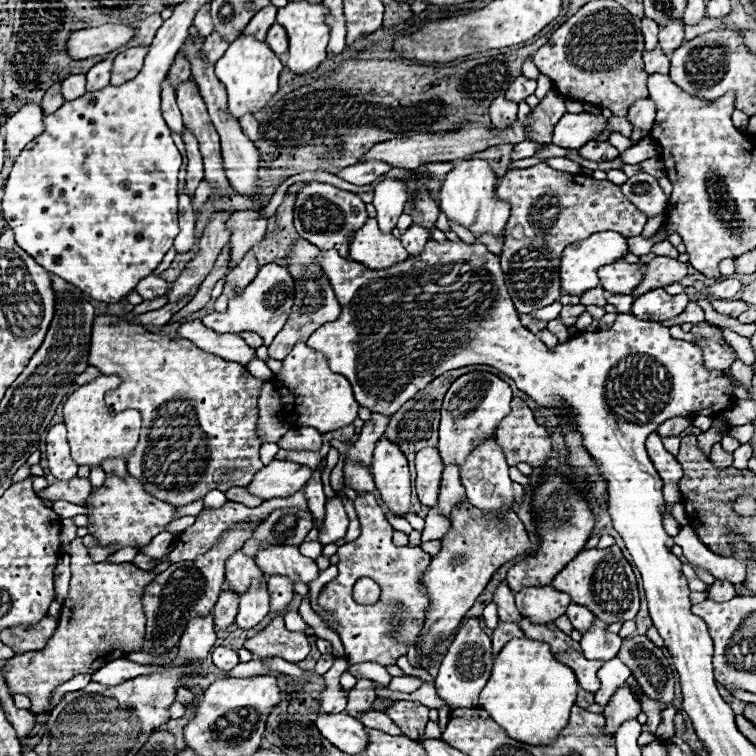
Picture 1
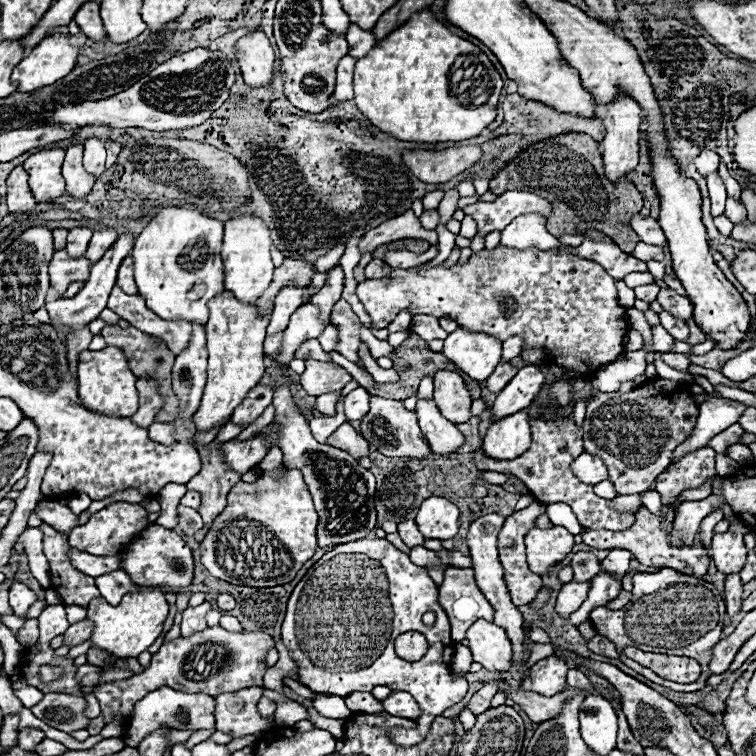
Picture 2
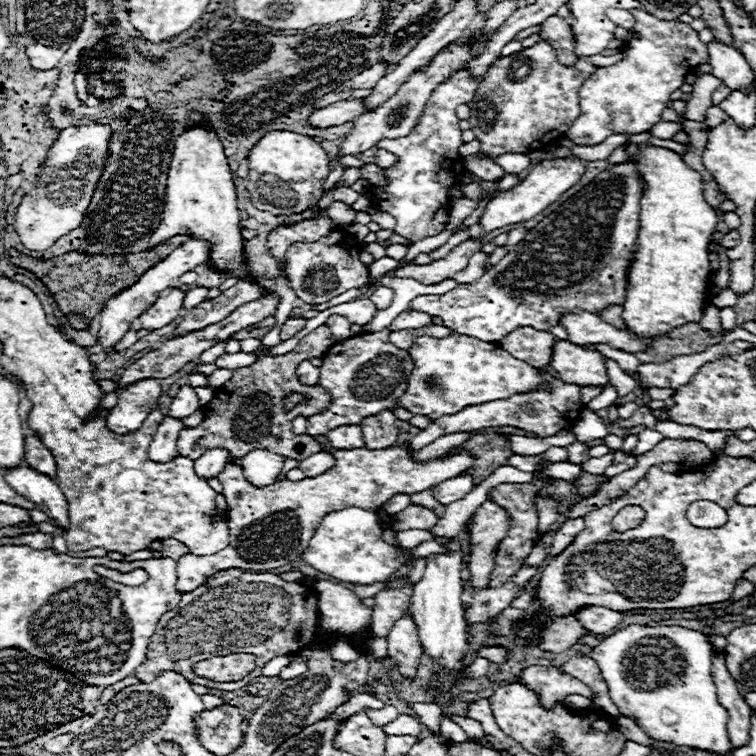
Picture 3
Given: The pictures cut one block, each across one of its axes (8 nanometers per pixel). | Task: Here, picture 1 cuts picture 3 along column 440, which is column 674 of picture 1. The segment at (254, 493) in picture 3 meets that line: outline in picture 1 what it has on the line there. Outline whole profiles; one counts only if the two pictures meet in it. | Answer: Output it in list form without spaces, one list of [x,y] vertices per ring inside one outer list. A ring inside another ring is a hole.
[[[652,432],[646,440],[646,450],[648,450],[648,456],[650,460],[654,462],[658,474],[662,476],[664,482],[678,482],[682,478],[682,468],[680,464],[676,462],[676,458],[664,450],[662,442],[660,442],[660,436],[656,432]]]

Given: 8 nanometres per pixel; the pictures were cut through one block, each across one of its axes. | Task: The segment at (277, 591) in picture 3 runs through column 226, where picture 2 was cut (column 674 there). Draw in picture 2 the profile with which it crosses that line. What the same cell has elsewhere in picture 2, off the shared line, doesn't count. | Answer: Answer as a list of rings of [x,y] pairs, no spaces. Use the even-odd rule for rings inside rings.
[[[662,568],[656,574],[636,572],[632,600],[620,610],[610,610],[606,606],[592,610],[590,622],[598,634],[602,634],[604,638],[608,638],[610,642],[616,644],[616,648],[620,652],[620,660],[628,668],[636,670],[638,674],[646,676],[648,680],[652,680],[664,688],[670,688],[676,692],[696,692],[696,690],[702,690],[708,682],[708,676],[710,676],[708,662],[710,662],[710,654],[712,654],[710,650],[720,640],[722,626],[724,626],[722,624],[724,612],[726,612],[724,598],[710,582],[696,578],[696,576],[680,574],[672,568]],[[626,646],[636,646],[646,652],[662,652],[662,654],[678,654],[678,656],[694,658],[700,662],[702,674],[696,680],[696,684],[692,684],[692,686],[664,680],[658,674],[654,674],[652,670],[648,670],[648,668],[632,662],[628,656],[624,656]]]

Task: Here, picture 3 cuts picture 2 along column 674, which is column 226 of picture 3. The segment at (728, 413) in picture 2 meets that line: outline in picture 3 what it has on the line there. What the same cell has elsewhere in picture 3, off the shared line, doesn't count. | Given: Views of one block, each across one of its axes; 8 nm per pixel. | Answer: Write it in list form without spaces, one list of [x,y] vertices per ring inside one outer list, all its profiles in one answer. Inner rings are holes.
[[[222,448],[206,450],[206,454],[202,454],[202,458],[194,462],[196,474],[200,478],[216,478],[226,462],[228,462],[228,450],[222,450]]]

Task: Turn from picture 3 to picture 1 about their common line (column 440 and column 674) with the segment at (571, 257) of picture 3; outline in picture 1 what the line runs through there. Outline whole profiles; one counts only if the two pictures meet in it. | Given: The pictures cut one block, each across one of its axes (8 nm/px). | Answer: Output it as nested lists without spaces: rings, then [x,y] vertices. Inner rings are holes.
[[[656,288],[656,290],[650,290],[650,292],[634,298],[630,312],[636,318],[648,318],[648,320],[660,322],[660,320],[670,320],[670,318],[680,316],[686,310],[688,302],[690,302],[690,298],[686,292],[672,296],[666,290]]]

